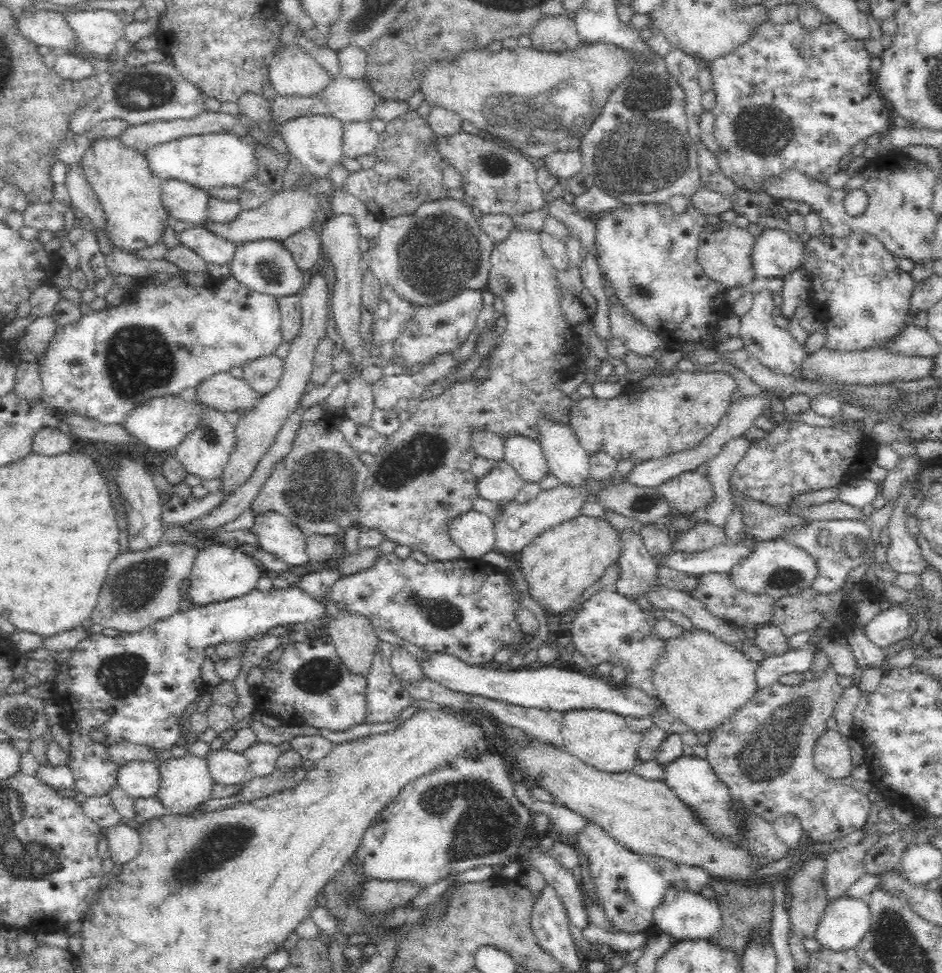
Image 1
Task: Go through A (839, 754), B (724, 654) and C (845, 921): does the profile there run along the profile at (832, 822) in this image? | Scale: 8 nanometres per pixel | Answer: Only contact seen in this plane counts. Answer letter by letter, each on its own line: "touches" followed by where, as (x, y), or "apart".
A: touches (816, 767)
B: touches (731, 712)
C: apart

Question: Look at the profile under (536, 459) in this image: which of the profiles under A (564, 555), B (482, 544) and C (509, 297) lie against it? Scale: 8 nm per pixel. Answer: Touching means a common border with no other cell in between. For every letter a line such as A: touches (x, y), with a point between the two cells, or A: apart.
A: apart
B: apart
C: touches (522, 436)

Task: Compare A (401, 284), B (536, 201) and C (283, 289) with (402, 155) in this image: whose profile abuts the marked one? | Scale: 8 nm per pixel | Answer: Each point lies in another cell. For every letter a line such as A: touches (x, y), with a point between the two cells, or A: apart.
A: touches (416, 207)
B: touches (435, 149)
C: apart

